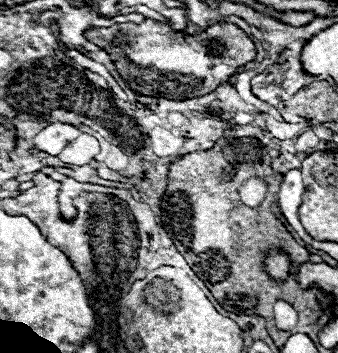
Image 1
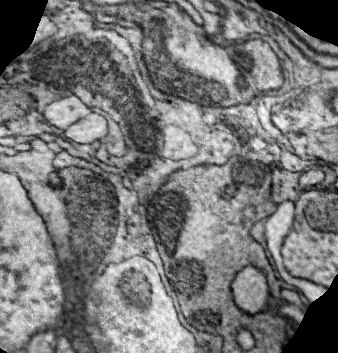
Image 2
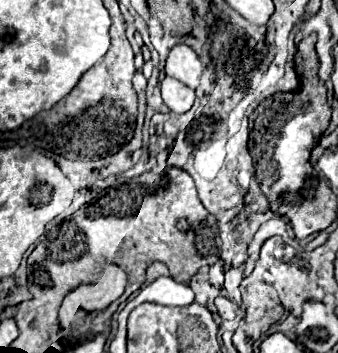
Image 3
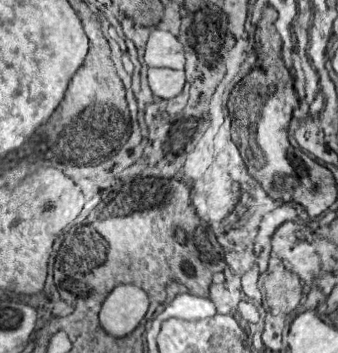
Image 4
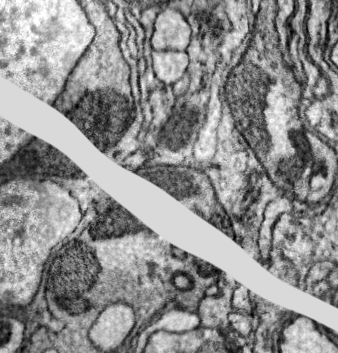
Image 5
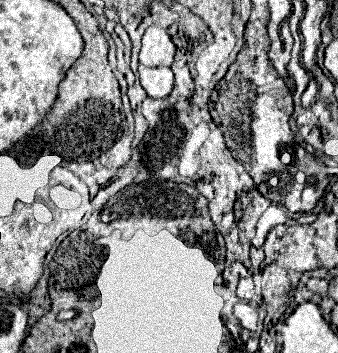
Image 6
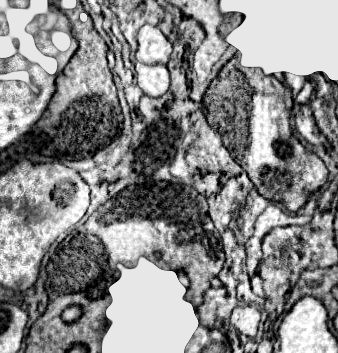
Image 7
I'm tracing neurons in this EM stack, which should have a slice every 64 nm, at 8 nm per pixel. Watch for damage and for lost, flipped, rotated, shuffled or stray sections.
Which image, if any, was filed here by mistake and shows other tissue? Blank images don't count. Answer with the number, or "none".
none

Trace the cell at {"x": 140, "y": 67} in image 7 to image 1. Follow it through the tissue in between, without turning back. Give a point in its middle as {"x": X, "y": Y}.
{"x": 81, "y": 151}

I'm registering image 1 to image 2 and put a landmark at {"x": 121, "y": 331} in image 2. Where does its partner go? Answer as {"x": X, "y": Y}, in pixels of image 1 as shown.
{"x": 156, "y": 338}

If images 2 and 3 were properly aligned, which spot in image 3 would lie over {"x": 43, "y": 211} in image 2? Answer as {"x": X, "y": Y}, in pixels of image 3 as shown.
{"x": 82, "y": 85}

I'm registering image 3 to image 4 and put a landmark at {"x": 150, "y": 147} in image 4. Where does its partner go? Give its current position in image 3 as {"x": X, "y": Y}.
{"x": 147, "y": 154}

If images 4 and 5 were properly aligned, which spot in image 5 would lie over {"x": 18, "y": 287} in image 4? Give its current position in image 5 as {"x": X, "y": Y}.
{"x": 12, "y": 301}

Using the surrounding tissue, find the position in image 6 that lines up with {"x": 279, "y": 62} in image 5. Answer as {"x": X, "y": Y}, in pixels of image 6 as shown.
{"x": 274, "y": 71}

